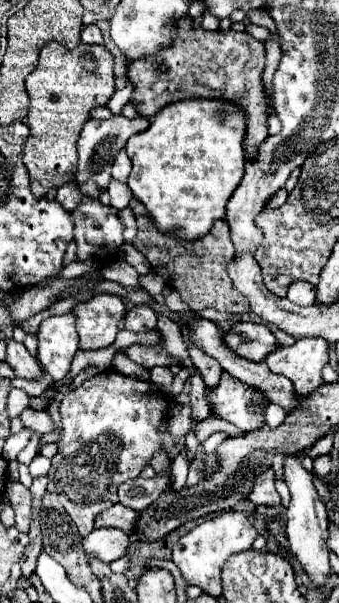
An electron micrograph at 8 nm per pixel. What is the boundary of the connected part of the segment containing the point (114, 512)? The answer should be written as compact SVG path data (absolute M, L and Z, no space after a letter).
M116 503L114 507L110 507L110 509L106 509L102 515L98 515L96 525L98 525L98 527L116 527L116 529L128 531L128 535L132 535L138 517L140 517L138 511L128 509L128 507L124 507L124 505Z

